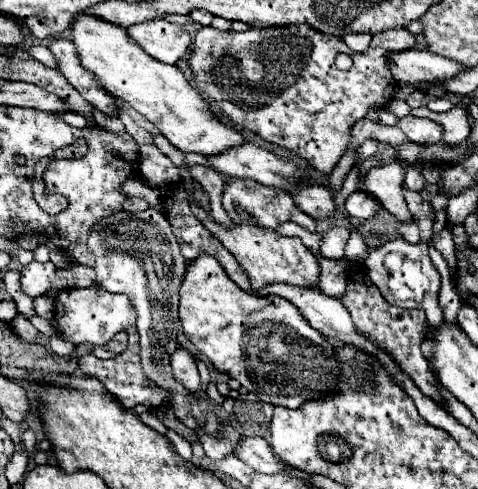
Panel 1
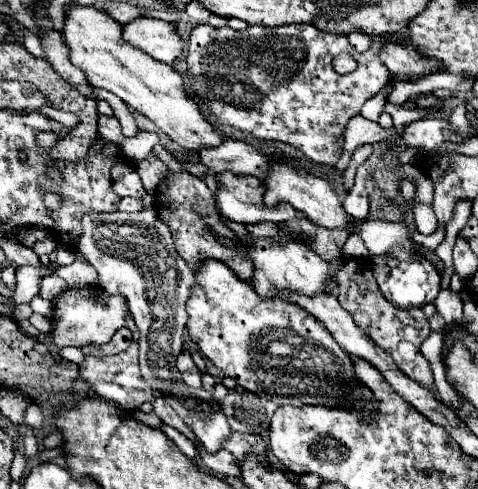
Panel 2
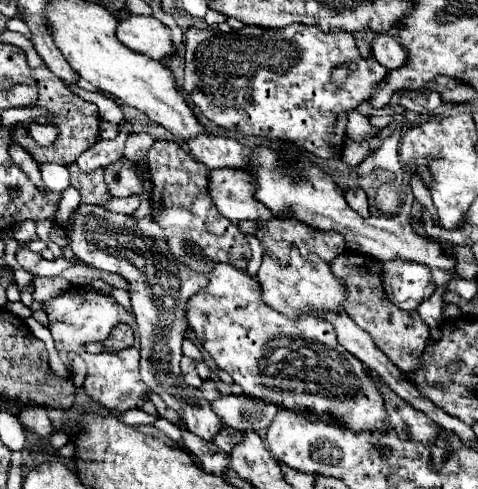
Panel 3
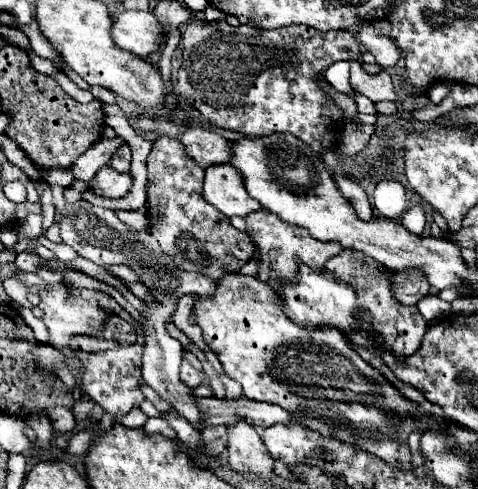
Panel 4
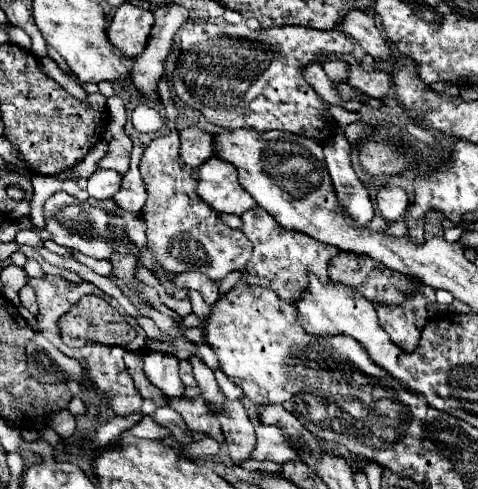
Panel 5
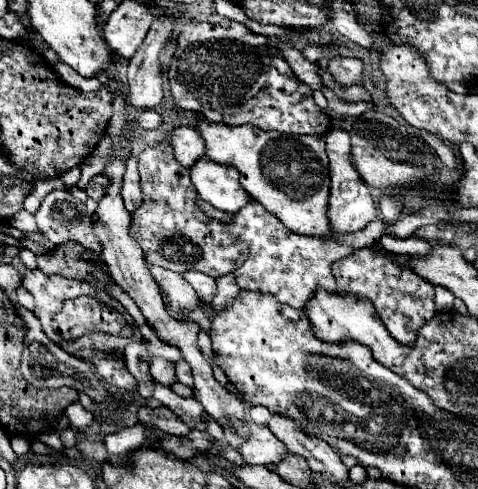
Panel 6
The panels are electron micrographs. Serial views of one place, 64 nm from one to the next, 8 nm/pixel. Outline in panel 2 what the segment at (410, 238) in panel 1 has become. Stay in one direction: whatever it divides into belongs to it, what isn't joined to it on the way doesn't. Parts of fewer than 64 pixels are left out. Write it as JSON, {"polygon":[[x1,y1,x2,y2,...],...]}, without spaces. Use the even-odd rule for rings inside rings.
{"polygon":[[438,223,436,231,429,235,425,236,418,231,412,234,412,239,419,244,422,244,428,250,436,250,438,245,443,241,445,237,445,227],[442,290,434,302,438,314,446,320,446,324,460,324,462,322,462,300,458,294,450,294,448,290]]}

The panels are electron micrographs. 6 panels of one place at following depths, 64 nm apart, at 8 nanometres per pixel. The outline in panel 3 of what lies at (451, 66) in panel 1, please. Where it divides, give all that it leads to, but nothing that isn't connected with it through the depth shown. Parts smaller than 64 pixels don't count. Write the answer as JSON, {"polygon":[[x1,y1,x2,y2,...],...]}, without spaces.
{"polygon":[[374,34,370,42,370,50,374,58,388,70,400,68,400,64,404,64,404,48,390,34]]}

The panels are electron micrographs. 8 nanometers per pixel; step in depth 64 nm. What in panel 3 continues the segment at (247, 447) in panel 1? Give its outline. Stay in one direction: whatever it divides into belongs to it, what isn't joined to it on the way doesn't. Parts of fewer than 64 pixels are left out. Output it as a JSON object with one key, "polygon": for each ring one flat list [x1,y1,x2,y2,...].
{"polygon":[[224,426,224,428,222,428,222,432,214,436,212,444,214,444,214,446,218,446,220,450,224,450,224,452,228,454,228,452,232,450,232,444,234,444,238,438,240,438,240,432,236,432,236,430,232,430,232,428]]}

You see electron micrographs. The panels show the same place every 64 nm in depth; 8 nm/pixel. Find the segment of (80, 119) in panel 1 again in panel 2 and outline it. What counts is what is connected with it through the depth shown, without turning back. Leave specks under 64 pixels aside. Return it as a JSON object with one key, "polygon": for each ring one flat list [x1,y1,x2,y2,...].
{"polygon":[[44,106,39,111,69,128,74,128,79,122,79,118,75,114,57,110,49,106]]}

